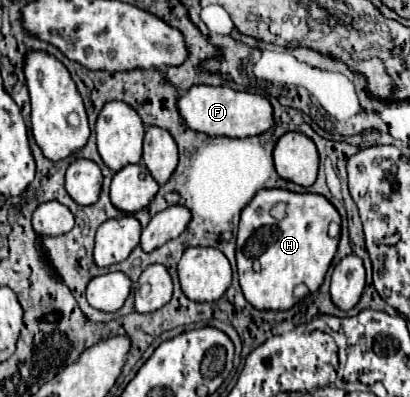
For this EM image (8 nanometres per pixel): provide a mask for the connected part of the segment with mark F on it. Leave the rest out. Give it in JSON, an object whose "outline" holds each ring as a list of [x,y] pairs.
{"outline":[[[194,85],[182,97],[178,97],[178,113],[192,131],[222,137],[252,137],[272,127],[272,105],[266,97],[256,93],[242,93],[230,87]]]}

